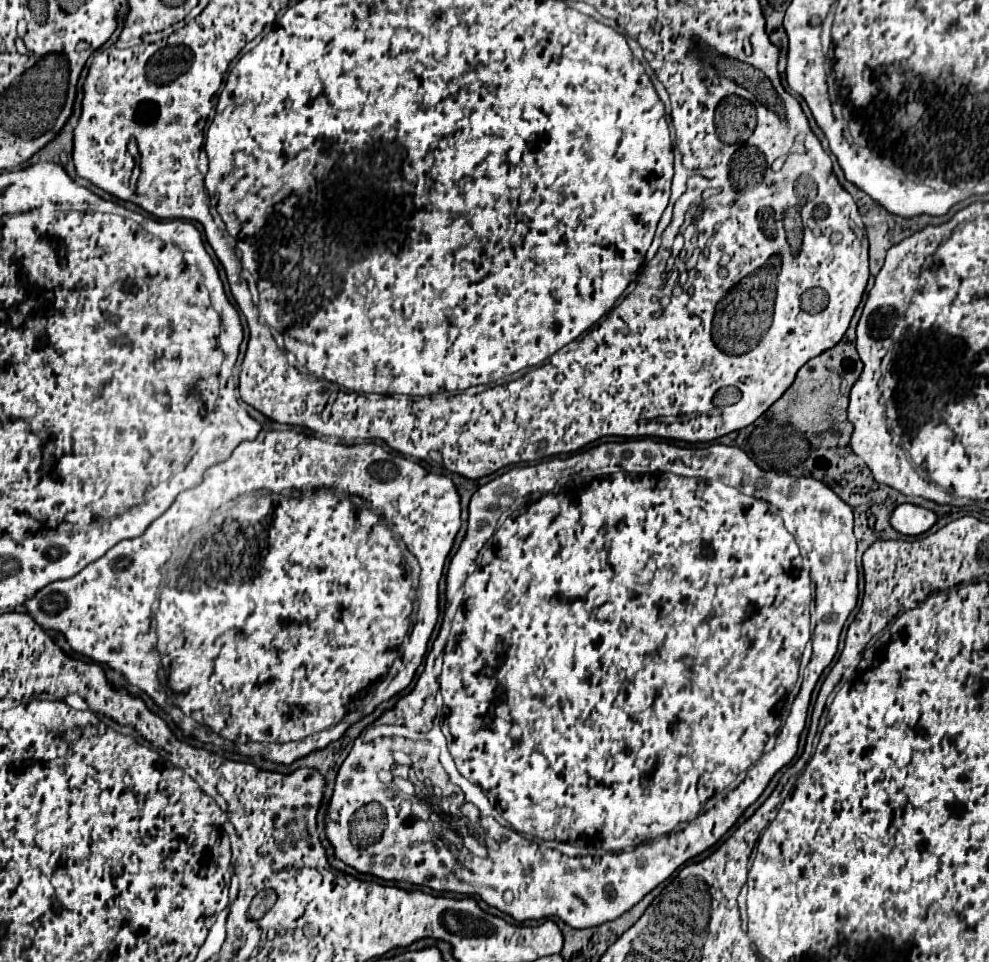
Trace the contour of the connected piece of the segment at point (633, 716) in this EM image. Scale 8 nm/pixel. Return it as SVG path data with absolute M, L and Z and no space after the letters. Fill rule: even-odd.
M639 439L639 441L621 441L621 443L601 443L601 445L597 445L597 447L589 447L589 449L585 449L585 451L577 451L577 453L573 453L573 455L569 455L569 457L567 457L567 459L559 459L559 457L555 457L555 459L547 459L547 461L541 461L541 463L537 463L537 465L529 465L529 467L519 467L519 469L511 469L511 471L507 471L507 473L503 473L503 475L501 475L501 477L497 477L497 479L493 479L493 481L491 481L491 483L487 483L487 485L483 485L483 487L481 487L481 489L479 489L479 491L477 491L477 493L475 493L475 495L473 495L473 497L471 497L471 503L469 503L469 527L467 527L467 537L465 537L465 539L463 539L463 543L461 543L461 547L459 547L459 551L457 551L457 553L455 553L455 555L453 555L453 559L451 559L451 565L449 565L449 577L447 577L447 590L446 590L446 598L447 598L447 601L448 601L448 604L446 604L446 608L445 608L445 611L444 611L444 616L443 616L443 622L442 622L442 624L441 624L441 628L440 628L440 632L439 632L439 634L438 634L438 637L437 637L437 639L436 639L436 640L435 640L435 642L434 642L434 643L433 643L433 647L432 647L432 650L431 650L431 651L430 651L430 652L429 652L429 653L428 653L428 654L427 654L427 656L426 656L426 659L425 659L425 668L424 668L424 671L423 671L423 672L422 672L422 674L421 674L421 677L419 677L419 681L417 681L417 685L415 685L415 689L413 689L413 691L411 691L411 693L409 693L409 695L405 695L405 697L403 697L403 699L399 699L399 703L397 703L397 705L395 705L395 707L394 707L394 708L393 708L393 709L391 709L391 710L387 710L387 711L385 711L385 712L384 712L384 713L383 713L383 714L382 714L382 716L381 716L381 717L383 717L383 718L381 718L381 721L377 721L377 724L376 724L376 723L373 723L373 724L371 724L371 725L369 725L369 726L368 726L368 727L367 727L367 728L366 728L366 729L365 729L365 731L363 731L363 732L362 732L362 734L361 734L361 736L360 736L360 738L361 738L361 739L362 739L362 741L361 741L361 743L359 743L359 741L357 741L357 743L355 743L355 745L353 745L353 749L351 749L351 753L349 753L349 755L347 755L347 759L345 759L345 761L343 761L343 763L341 763L341 769L339 769L339 773L337 773L337 779L335 779L335 789L333 789L333 797L331 797L331 801L329 801L329 805L327 805L327 819L325 819L325 835L327 835L327 839L329 839L329 843L331 843L331 845L333 845L333 849L335 849L335 857L337 857L337 859L341 859L341 861L343 861L343 863L345 863L345 865L349 865L349 867L353 867L353 869L355 869L355 871L359 871L359 873L365 873L365 875L375 875L375 877L379 877L379 879L385 879L385 881L407 881L407 883L411 883L411 885L425 885L425 887L429 887L429 889L433 889L433 891L453 891L453 893L461 893L461 895L473 895L473 897L481 897L481 899L483 899L483 901L485 901L485 903L487 903L487 905L491 905L491 907L495 907L495 909L499 909L499 911L503 911L503 913L507 913L507 915L511 915L511 917L513 917L513 919L515 919L515 921L519 921L519 923L521 923L521 921L527 921L527 919L537 919L537 921L539 921L539 919L543 919L543 917L559 917L559 919L561 919L561 921L565 921L565 923L567 923L567 925L569 925L569 927L573 927L573 929L587 929L587 927L597 927L597 925L601 925L601 923L605 923L605 921L613 921L613 919L617 919L617 917L621 917L621 915L623 915L623 913L627 913L627 911L629 911L629 909L631 909L631 907L633 907L633 905L635 905L635 903L639 903L639 901L641 901L641 897L645 897L645 895L647 895L647 893L649 893L649 891L653 891L653 889L655 889L655 887L657 887L657 885L659 885L659 883L663 883L663 881L665 881L665 879L669 879L669 877L671 877L671 875L673 875L673 871L677 871L677 869L679 869L679 867L681 867L681 865L683 865L683 863L687 863L687 861L691 861L691 859L693 859L693 857L697 857L697 855L701 855L701 853L703 853L703 851L707 851L707 849L711 849L711 847L713 847L713 845L715 845L715 843L717 843L717 841L719 841L719 839L721 839L721 837L723 837L723 835L725 835L725 833L727 833L727 831L729 831L729 829L731 829L731 827L733 827L733 825L735 825L735 823L737 823L737 819L739 819L739 817L741 817L741 815L743 815L743 811L745 811L745 809L747 809L747 807L749 807L749 805L751 805L751 803L753 803L753 801L757 801L757 799L759 799L759 795L761 795L761 793L763 793L763 791L765 791L765 787L767 787L767 785L769 785L769 781L771 781L771 779L773 779L773 775L775 775L775 773L777 773L777 771L779 771L779 769L783 769L783 767L785 767L785 765L789 765L789 763L791 763L791 759L793 759L793 757L795 757L795 753L797 753L797 745L799 745L799 735L801 735L801 731L803 731L803 727L805 727L805 721L807 721L807 711L809 711L809 703L811 703L811 693L813 693L813 689L815 689L815 685L817 685L817 681L819 681L819 677L821 677L821 673L823 673L823 669L825 669L825 667L827 667L827 665L829 665L829 663L831 663L831 661L833 661L833 657L835 657L835 653L837 653L837 645L839 645L839 635L841 635L841 629L843 629L843 625L845 625L845 621L847 621L847 617L849 617L849 613L851 613L851 611L853 611L853 609L855 609L855 605L857 605L857 597L859 597L859 587L857 587L857 583L859 583L859 573L857 573L857 563L855 563L855 535L853 535L853 509L851 509L851 507L849 507L849 505L847 505L847 503L845 503L845 501L841 501L841 499L839 499L839 497L837 497L837 495L835 495L835 493L833 493L833 491L831 491L831 489L829 489L829 487L827 487L827 485L823 485L823 481L817 481L817 479L813 479L813 477L799 477L799 479L797 479L797 477L789 477L789 475L779 475L779 473L775 473L775 471L763 471L763 469L759 469L759 467L757 467L757 465L755 465L755 463L753 463L753 461L751 461L751 459L749 459L749 457L747 457L747 453L745 453L745 451L743 451L743 449L739 449L739 447L731 447L731 445L721 445L721 443L713 443L713 445L709 445L709 447L705 447L705 449L683 449L683 447L677 447L677 445L671 445L671 443L667 443L667 441L653 441L653 439ZM515 501L519 501L519 503L521 503L521 509L517 509L517 513L513 513L513 510L508 510L508 511L506 511L506 512L504 512L504 513L503 513L503 511L505 511L505 509L509 509L509 507L511 507L511 505L513 505L513 503L515 503ZM801 553L803 553L803 555L807 555L807 559L809 559L809 565L811 565L811 575L810 575L810 578L811 578L811 577L813 577L813 580L812 580L812 578L811 578L811 579L809 579L809 571L807 571L807 569L805 569L805 567L803 567L803 557L801 557ZM815 587L817 587L817 614L816 614L816 603L815 603L815 608L814 608L814 610L813 610L813 607L811 607L811 603L812 603L812 601L813 601L813 600L814 600L814 601L815 601ZM811 629L812 629L812 631L813 631L813 655L811 655L811 661L809 661L809 665L807 665L807 667L805 667L805 675L803 675L803 682L802 682L802 686L801 686L801 691L799 691L799 695L797 695L797 697L795 697L795 703L793 703L793 707L791 707L791 713L789 713L789 715L788 715L788 716L787 716L787 718L786 718L786 720L785 720L785 722L784 722L784 724L783 724L783 726L782 726L782 727L781 727L781 707L783 707L783 703L785 703L785 699L787 699L787 695L789 695L789 693L791 693L791 689L793 689L793 685L795 685L795 683L797 683L797 679L799 679L799 665L801 665L801 655L803 655L803 649L805 649L805 645L807 645L807 641L809 641L809 639L811 639ZM427 735L430 735L430 737L431 737L431 742L433 742L433 743L436 743L436 744L438 744L438 739L439 739L439 744L442 744L442 745L441 745L441 748L440 748L440 762L441 762L441 763L440 763L440 762L439 762L439 752L438 752L438 751L437 751L437 750L435 750L435 749L434 749L434 747L432 747L432 746L431 746L431 745L430 745L430 744L429 744L429 743L425 743L425 742L423 742L423 741L418 741L418 740L424 740L424 739L425 739L425 738L427 738ZM395 749L399 749L399 750L401 750L401 751L403 751L403 752L405 752L405 753L406 753L406 754L407 754L407 755L409 755L409 756L410 756L410 758L411 758L411 760L412 760L412 762L413 762L413 765L414 765L414 767L415 767L415 769L416 769L416 770L417 770L417 771L421 771L421 772L422 772L422 776L427 776L427 777L428 777L428 778L429 778L429 779L431 779L431 781L427 781L427 783L425 783L425 787L423 787L423 789L421 789L421 795L418 795L418 793L416 793L416 795L407 795L407 793L397 793L397 789L393 789L393 785L381 785L381 781L379 781L379 777L377 777L377 773L379 773L379 769L391 769L391 767L393 767L393 750L395 750ZM741 773L745 773L745 779L743 779L743 781L741 781L741 783L739 783L739 785L737 785L737 787L735 787L735 789L731 789L731 791L727 791L727 787L729 787L729 785L731 785L731 783L733 783L733 781L735 781L735 779L737 779L737 777L739 777L739 775L741 775ZM469 783L471 783L471 785L474 785L474 784L473 784L473 783L475 783L475 787L481 787L481 789L483 789L483 791L485 791L485 795L487 795L487 799L489 799L489 803L491 803L491 805L493 805L493 809L495 809L495 811L497 811L497 813L499 813L499 815L501 815L501 819L496 819L496 820L498 820L498 821L499 821L499 822L500 822L500 823L501 823L501 824L503 824L503 826L507 826L507 825L508 825L508 823L509 823L509 825L511 825L511 827L513 827L513 829L509 829L509 827L501 827L501 825L499 825L499 823L497 823L497 821L495 821L495 817L493 817L493 818L494 818L494 819L491 819L491 817L489 817L489 821L473 821L473 825L465 825L465 833L461 833L461 825L453 825L453 821L445 821L445 817L453 817L453 813L457 813L457 817L461 817L461 811L463 811L463 813L465 813L465 811L467 811L467 815L469 815L469 811L471 811L471 815L473 815L473 811L475 811L475 815L477 815L477 817L481 817L481 815L479 815L479 813L477 813L477 807L475 807L475 805L473 805L473 801L467 801L467 795L465 795L465 787L467 787L467 785L469 785ZM355 815L357 815L357 829L353 829L353 821L351 821L351 819L353 819L353 817L355 817ZM561 843L571 843L571 845L575 845L575 847L585 847L585 849L591 849L591 851L593 851L593 849L599 849L599 851L601 851L601 849L603 849L603 851L605 851L605 849L611 849L611 851L607 851L607 853L605 853L605 855L601 855L601 857L593 857L593 855L583 855L583 857L569 857L569 855L565 855L565 853L563 853L563 851L561 851Z

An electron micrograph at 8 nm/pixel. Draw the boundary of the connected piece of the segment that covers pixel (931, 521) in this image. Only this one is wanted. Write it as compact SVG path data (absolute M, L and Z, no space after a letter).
M911 503L897 505L891 515L891 525L903 535L921 535L929 531L937 521L937 515L931 509L917 507Z

